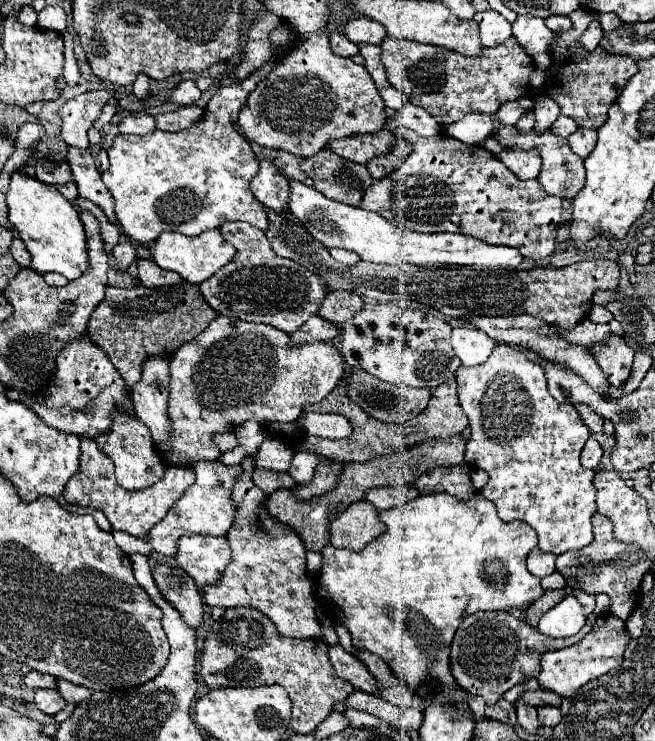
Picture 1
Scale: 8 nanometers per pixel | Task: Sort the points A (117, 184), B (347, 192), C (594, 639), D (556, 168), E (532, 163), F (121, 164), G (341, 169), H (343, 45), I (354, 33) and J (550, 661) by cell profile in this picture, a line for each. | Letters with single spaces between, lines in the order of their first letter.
A F
B G
C J
D
E
H
I

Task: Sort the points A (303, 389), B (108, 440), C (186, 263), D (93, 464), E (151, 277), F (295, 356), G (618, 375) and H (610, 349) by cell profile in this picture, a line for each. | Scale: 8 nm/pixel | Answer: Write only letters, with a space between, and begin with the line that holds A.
A F
B
C
D
E
G H

